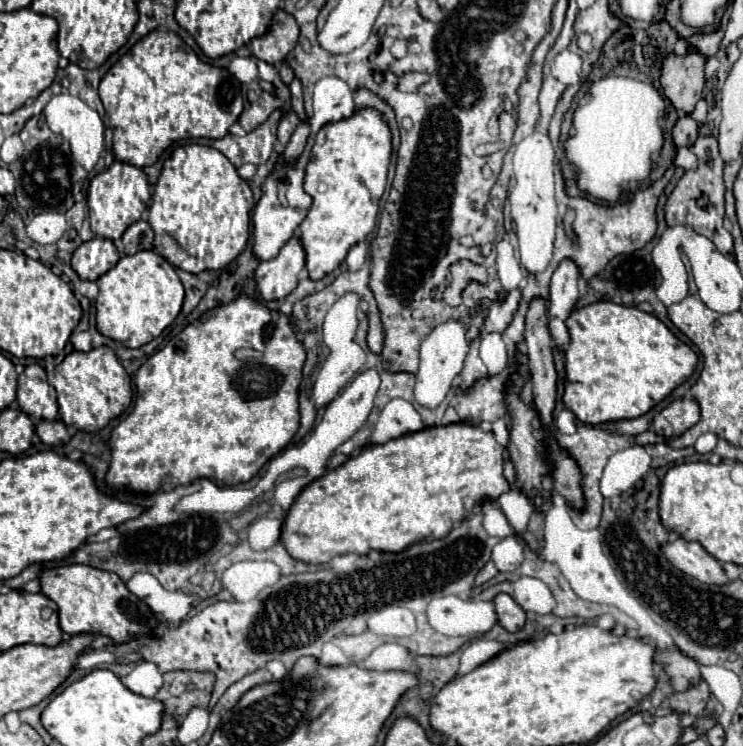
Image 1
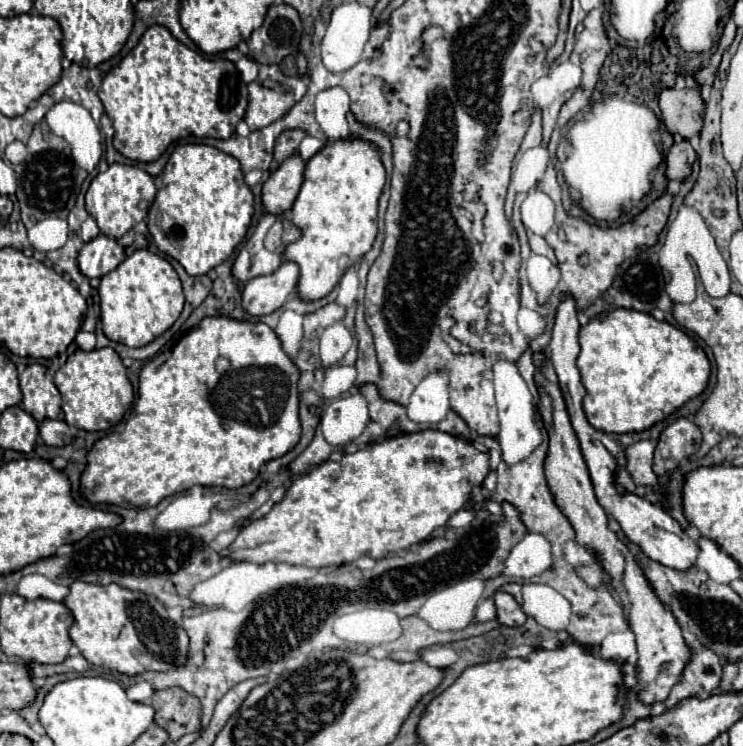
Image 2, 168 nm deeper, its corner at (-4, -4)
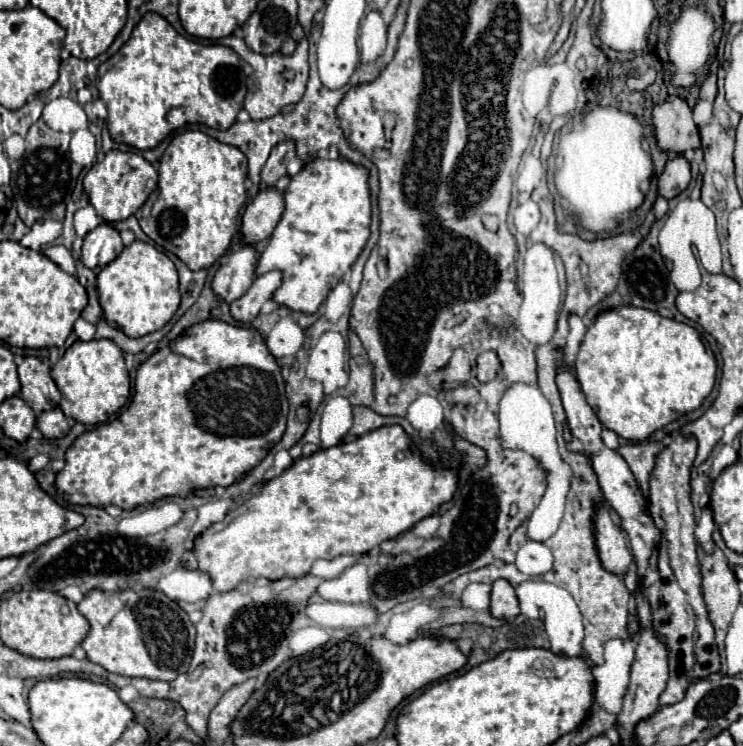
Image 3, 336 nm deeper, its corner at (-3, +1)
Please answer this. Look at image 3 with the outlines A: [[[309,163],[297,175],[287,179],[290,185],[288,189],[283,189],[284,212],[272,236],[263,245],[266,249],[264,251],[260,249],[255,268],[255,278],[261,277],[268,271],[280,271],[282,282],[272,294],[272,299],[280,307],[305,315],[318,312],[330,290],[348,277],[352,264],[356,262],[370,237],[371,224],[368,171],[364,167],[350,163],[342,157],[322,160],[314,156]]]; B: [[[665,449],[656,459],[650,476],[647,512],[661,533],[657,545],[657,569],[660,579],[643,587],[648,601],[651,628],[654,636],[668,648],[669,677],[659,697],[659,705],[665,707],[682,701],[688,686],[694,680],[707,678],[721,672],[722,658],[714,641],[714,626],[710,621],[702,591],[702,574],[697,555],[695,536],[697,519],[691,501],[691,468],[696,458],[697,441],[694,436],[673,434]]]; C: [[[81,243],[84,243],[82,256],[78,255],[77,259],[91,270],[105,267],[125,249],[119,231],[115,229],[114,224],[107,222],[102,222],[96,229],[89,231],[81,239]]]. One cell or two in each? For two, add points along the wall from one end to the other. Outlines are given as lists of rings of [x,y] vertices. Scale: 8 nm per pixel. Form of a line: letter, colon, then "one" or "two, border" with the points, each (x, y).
A: one
B: one
C: one

